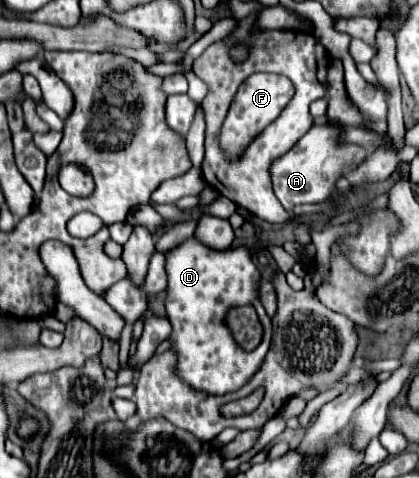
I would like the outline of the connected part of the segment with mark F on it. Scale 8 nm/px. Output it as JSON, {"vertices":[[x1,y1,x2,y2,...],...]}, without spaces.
{"vertices":[[253,73,249,79,245,79,239,87,239,91,233,97,233,103,229,107,229,113,223,121,223,127,219,131,219,145,227,153,227,157,235,159,241,157,245,147,257,137,259,131,263,131,269,123,277,119,277,115,285,109,289,99,293,97,293,83,285,79,283,75,273,73]]}

